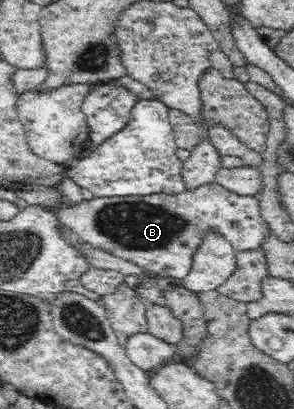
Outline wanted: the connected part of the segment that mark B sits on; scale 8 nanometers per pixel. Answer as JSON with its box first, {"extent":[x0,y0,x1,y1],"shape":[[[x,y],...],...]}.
{"extent":[58,182,270,281],"shape":[[[205,182],[195,188],[186,188],[183,193],[156,193],[125,197],[104,197],[84,199],[77,206],[65,208],[59,206],[58,219],[75,234],[79,234],[85,243],[99,247],[119,258],[142,266],[149,275],[168,277],[178,281],[185,278],[192,267],[192,258],[197,252],[203,237],[217,233],[235,250],[259,249],[270,235],[270,225],[260,213],[257,198],[250,195],[233,193],[217,182]]]}

